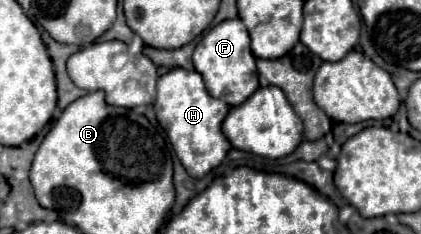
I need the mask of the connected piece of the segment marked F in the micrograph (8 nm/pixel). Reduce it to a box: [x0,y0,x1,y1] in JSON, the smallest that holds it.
[193,18,259,106]

